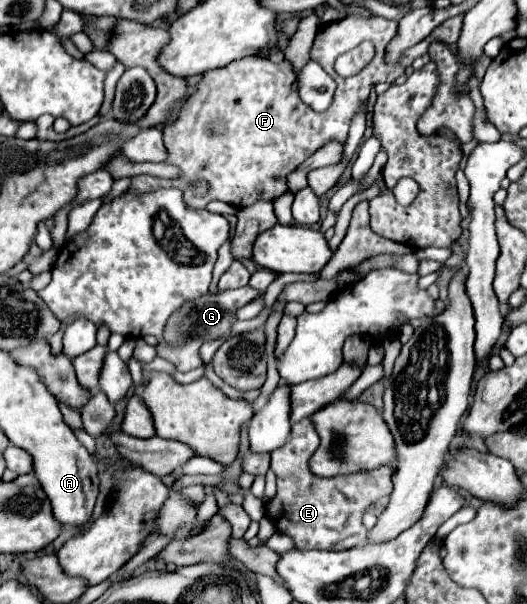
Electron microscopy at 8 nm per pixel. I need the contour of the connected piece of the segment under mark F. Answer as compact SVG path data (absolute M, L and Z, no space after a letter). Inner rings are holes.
M346 16L338 22L324 24L318 30L318 36L312 46L312 60L316 60L338 84L334 94L334 106L326 110L326 114L312 112L300 100L300 96L292 90L292 82L296 78L288 60L282 64L272 64L268 58L250 56L230 66L210 70L204 74L204 80L198 84L198 92L188 98L178 114L174 124L164 126L164 146L168 150L168 164L174 164L182 170L180 180L162 180L152 176L134 176L130 190L134 192L150 192L158 188L178 186L186 194L186 202L192 208L204 208L210 200L222 200L232 206L244 208L254 204L258 198L274 200L288 192L286 176L302 164L310 154L314 154L320 146L330 140L346 142L350 122L358 112L366 112L366 100L376 82L394 82L404 74L404 68L410 66L418 56L428 52L428 44L432 40L440 40L444 44L456 44L462 30L462 16L454 16L442 22L426 40L418 46L406 50L402 62L398 66L386 66L382 62L386 54L386 42L394 38L394 30L398 30L396 22L380 18L380 16ZM370 40L376 48L376 56L368 62L362 72L350 78L342 78L334 70L334 60L360 42ZM202 178L208 184L208 192L204 196L194 196L190 184Z

